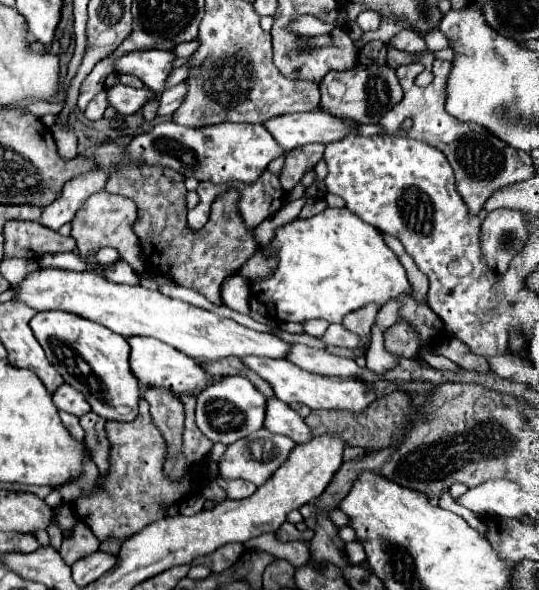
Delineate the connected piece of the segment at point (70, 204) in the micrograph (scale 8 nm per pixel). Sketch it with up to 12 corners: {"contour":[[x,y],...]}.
{"contour":[[103,166],[69,180],[39,222],[59,230],[105,188]]}

